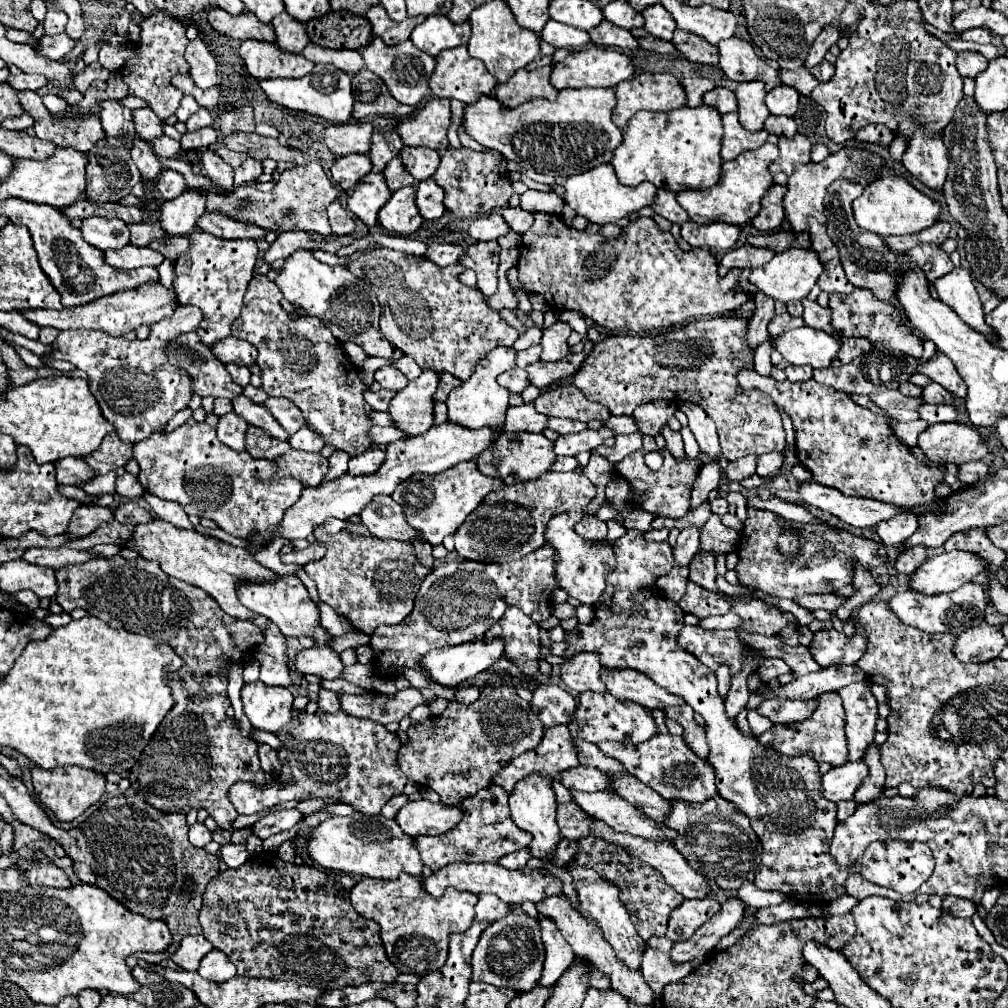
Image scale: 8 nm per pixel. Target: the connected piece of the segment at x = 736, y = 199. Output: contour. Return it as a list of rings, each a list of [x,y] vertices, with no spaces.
[[[764,144],[756,150],[742,152],[736,160],[724,162],[720,182],[706,192],[700,190],[682,190],[678,192],[678,204],[688,212],[690,220],[696,224],[712,224],[712,222],[726,222],[742,226],[750,222],[760,212],[760,200],[764,192],[772,186],[772,176],[768,166],[778,158],[776,144]]]

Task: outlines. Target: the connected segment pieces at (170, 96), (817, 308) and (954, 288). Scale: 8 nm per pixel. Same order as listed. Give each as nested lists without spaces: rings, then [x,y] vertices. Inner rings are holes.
[[[156,12],[140,22],[140,40],[138,44],[132,44],[136,56],[120,68],[124,82],[130,86],[130,94],[146,100],[154,114],[160,116],[160,120],[172,116],[184,96],[178,88],[170,84],[170,80],[174,74],[188,74],[188,64],[184,60],[186,46],[186,28],[178,20],[170,18],[166,12]]]
[[[806,298],[802,300],[802,306],[804,306],[802,320],[804,320],[806,326],[834,334],[832,332],[832,312],[830,312],[830,308],[822,308],[818,302],[806,300]]]
[[[956,266],[952,272],[938,278],[934,282],[934,288],[940,300],[946,306],[950,306],[960,316],[960,320],[964,320],[970,328],[976,328],[982,334],[992,334],[992,328],[988,328],[984,322],[982,302],[976,294],[976,288],[968,270],[964,270],[962,266]]]

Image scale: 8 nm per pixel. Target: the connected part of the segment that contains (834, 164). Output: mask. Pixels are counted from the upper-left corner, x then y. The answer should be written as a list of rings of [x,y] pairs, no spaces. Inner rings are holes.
[[[842,148],[834,154],[830,154],[826,160],[818,162],[818,164],[798,164],[794,166],[794,172],[790,174],[788,182],[786,182],[786,194],[784,194],[784,212],[786,212],[786,222],[790,222],[792,232],[800,234],[808,230],[808,218],[814,216],[816,212],[822,210],[822,200],[826,196],[826,188],[846,176],[850,182],[856,184],[870,184],[872,180],[876,180],[876,174],[882,170],[882,160],[874,154],[868,154],[866,150],[858,150],[858,148]]]

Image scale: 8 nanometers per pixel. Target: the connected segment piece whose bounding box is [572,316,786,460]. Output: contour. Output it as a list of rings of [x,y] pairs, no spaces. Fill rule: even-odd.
[[[716,316],[656,336],[608,336],[588,352],[572,376],[572,384],[580,388],[588,400],[606,404],[614,416],[632,416],[636,406],[652,400],[698,404],[714,420],[726,460],[738,460],[748,454],[782,452],[786,434],[780,410],[772,398],[760,390],[738,392],[736,372],[752,368],[746,326],[748,320],[744,318]],[[700,352],[704,352],[704,356],[700,356]],[[688,356],[700,356],[700,364],[688,368]]]

